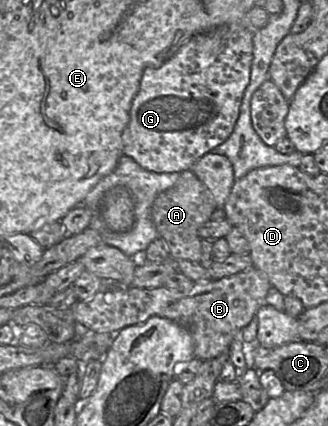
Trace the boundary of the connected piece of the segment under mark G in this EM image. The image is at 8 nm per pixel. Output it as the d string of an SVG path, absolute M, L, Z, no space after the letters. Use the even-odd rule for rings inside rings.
M225 24L192 37L163 65L146 68L132 101L130 121L122 135L124 155L151 172L183 172L225 142L234 129L243 94L250 82L253 34L249 26Z

